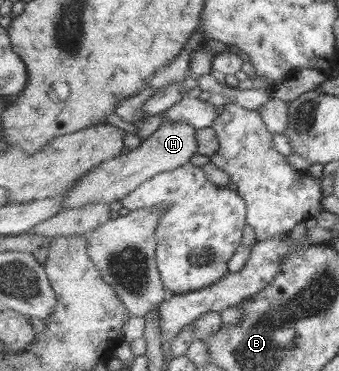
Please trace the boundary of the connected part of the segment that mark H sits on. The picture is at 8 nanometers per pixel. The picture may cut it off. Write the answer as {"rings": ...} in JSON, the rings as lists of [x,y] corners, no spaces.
{"rings":[[[163,124],[159,129],[142,140],[142,145],[125,155],[107,160],[99,164],[93,171],[89,172],[82,182],[79,182],[73,190],[67,192],[66,210],[82,208],[87,204],[109,204],[121,201],[131,195],[135,190],[154,179],[155,176],[175,170],[192,162],[195,155],[199,153],[200,141],[198,129],[191,124]]]}

